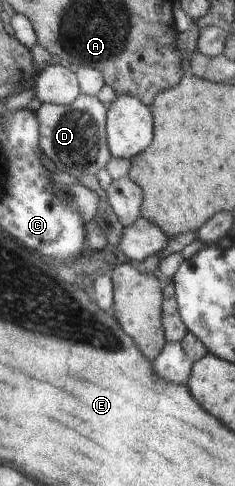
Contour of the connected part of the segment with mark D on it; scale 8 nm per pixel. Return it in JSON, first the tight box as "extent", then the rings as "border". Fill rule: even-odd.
{"extent":[36,93,110,176],"border":[[[80,93],[71,105],[42,103],[36,113],[39,122],[39,145],[48,158],[51,158],[57,168],[74,176],[97,174],[110,160],[104,124],[106,106],[96,95]]]}

